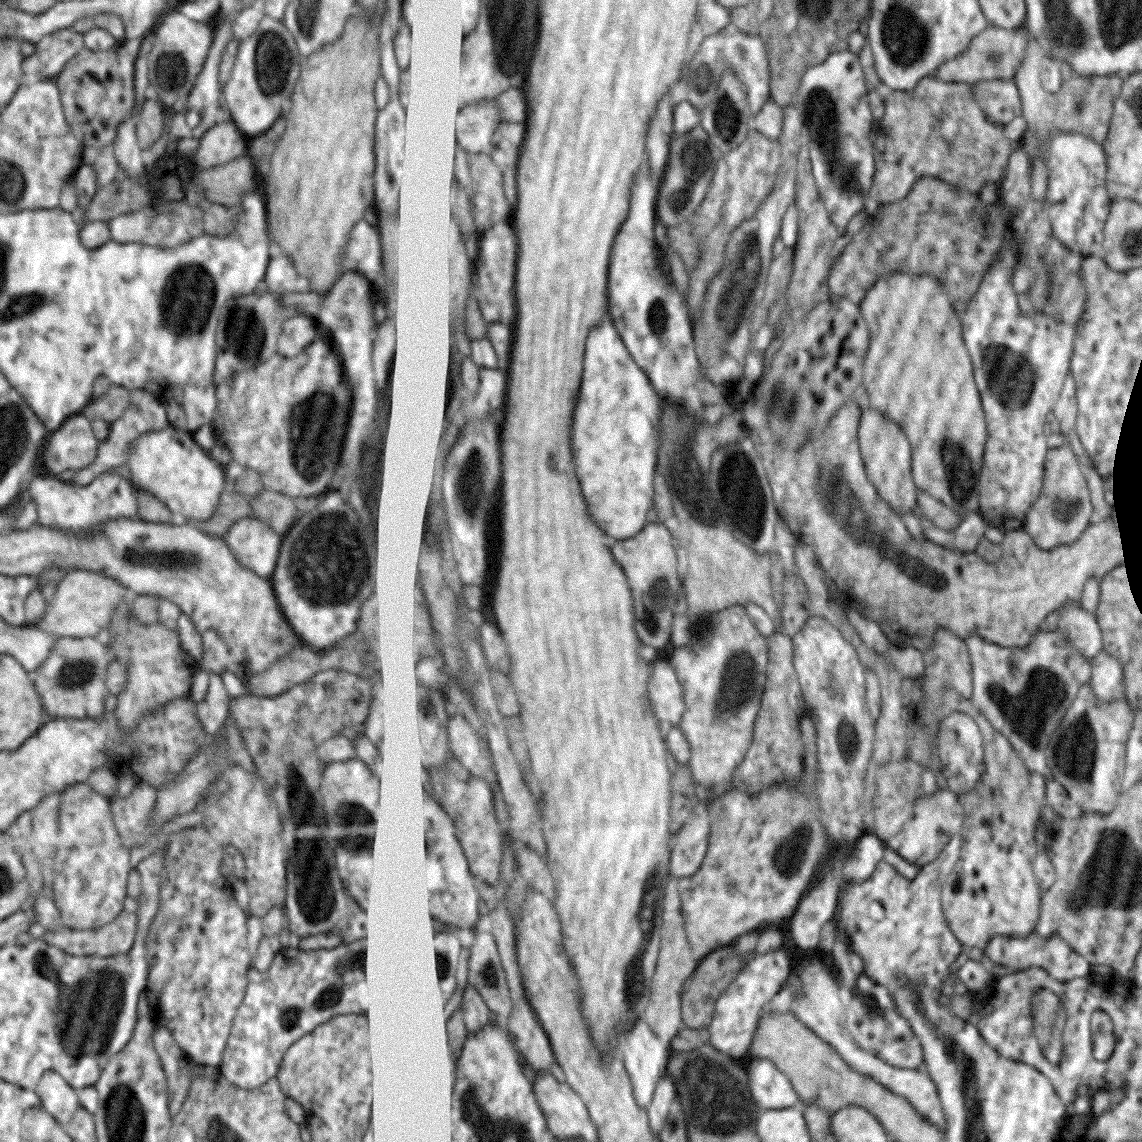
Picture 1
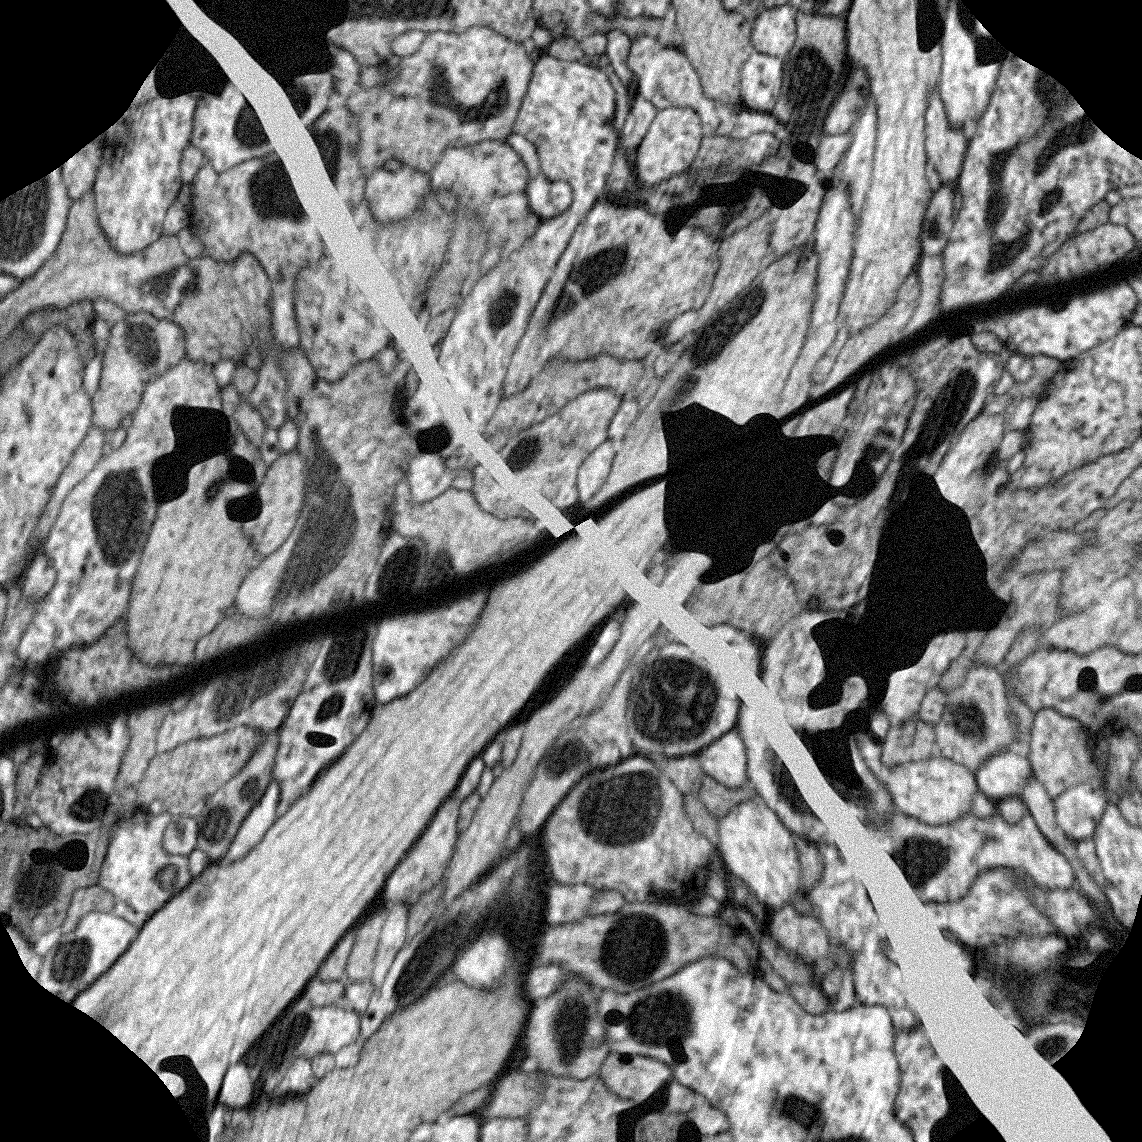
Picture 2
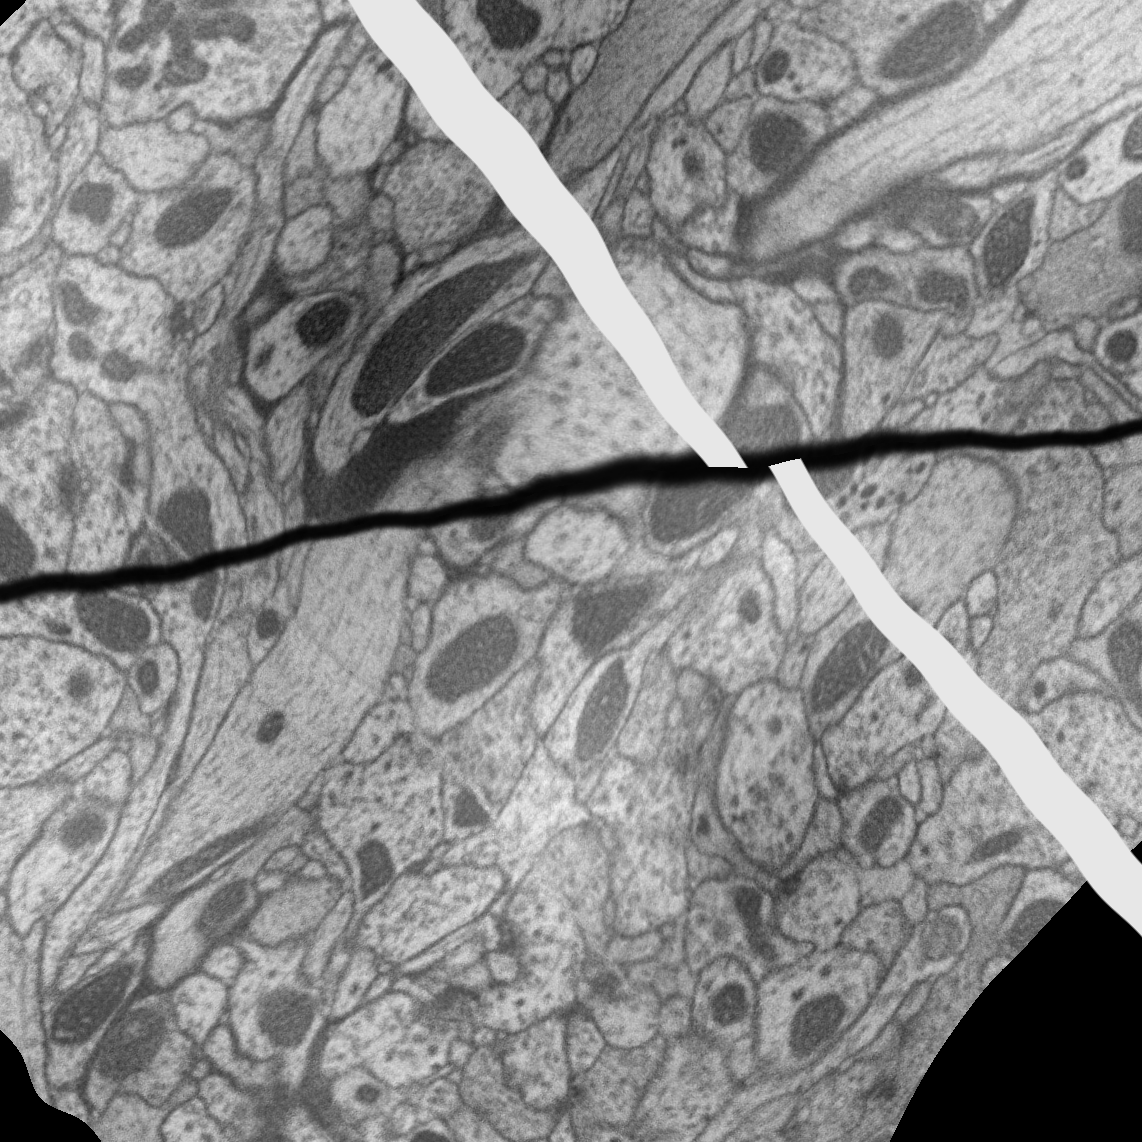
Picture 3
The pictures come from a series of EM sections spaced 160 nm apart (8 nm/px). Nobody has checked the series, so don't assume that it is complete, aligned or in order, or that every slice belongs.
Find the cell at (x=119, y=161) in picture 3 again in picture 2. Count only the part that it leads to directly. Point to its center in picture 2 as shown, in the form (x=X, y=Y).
(x=925, y=794)

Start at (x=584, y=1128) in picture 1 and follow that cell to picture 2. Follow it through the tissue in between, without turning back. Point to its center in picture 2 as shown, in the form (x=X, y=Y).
(x=945, y=147)

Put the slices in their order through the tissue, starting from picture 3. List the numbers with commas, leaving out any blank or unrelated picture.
3, 1, 2

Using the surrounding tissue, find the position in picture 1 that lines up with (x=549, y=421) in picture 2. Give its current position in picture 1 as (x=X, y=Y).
(x=752, y=709)

